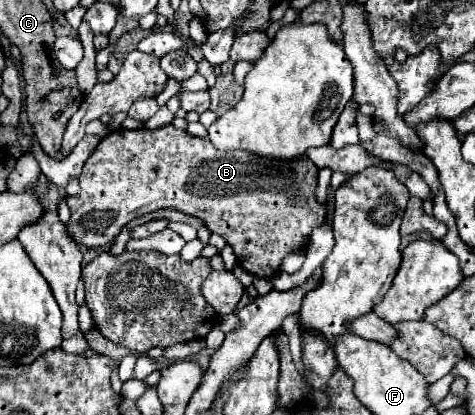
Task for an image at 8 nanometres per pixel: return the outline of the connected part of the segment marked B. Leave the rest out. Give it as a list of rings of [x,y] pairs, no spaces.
[[[165,125],[155,131],[115,129],[101,139],[101,143],[85,161],[83,173],[79,177],[81,195],[67,197],[71,219],[65,227],[77,245],[103,247],[111,243],[129,221],[155,209],[173,207],[199,217],[203,225],[219,233],[233,247],[233,253],[245,271],[255,277],[269,279],[279,271],[281,259],[293,249],[303,249],[311,231],[325,221],[327,207],[315,199],[317,171],[319,169],[307,157],[287,163],[263,159],[243,151],[219,151],[207,137],[191,137],[187,131],[175,129],[173,125]]]

